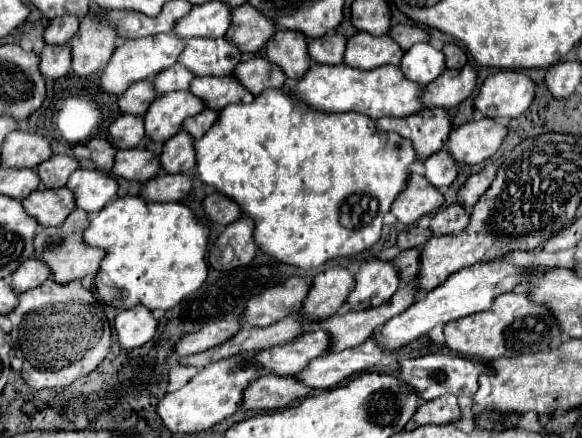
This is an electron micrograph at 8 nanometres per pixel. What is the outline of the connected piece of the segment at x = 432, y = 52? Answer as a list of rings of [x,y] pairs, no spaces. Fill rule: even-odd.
[[[416,43],[404,53],[400,69],[406,79],[428,85],[444,71],[444,53],[430,43]]]

